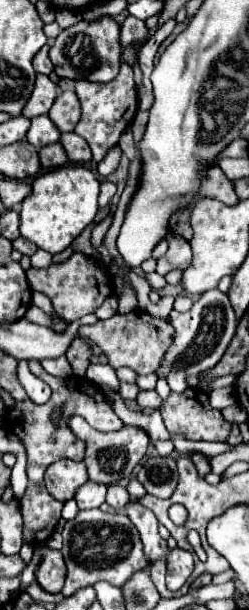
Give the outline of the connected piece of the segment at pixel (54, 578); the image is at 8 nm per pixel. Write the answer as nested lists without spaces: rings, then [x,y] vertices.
[[[46,548],[36,570],[36,580],[40,588],[50,594],[58,594],[64,586],[64,578],[66,578],[66,566],[62,554],[58,550]]]

